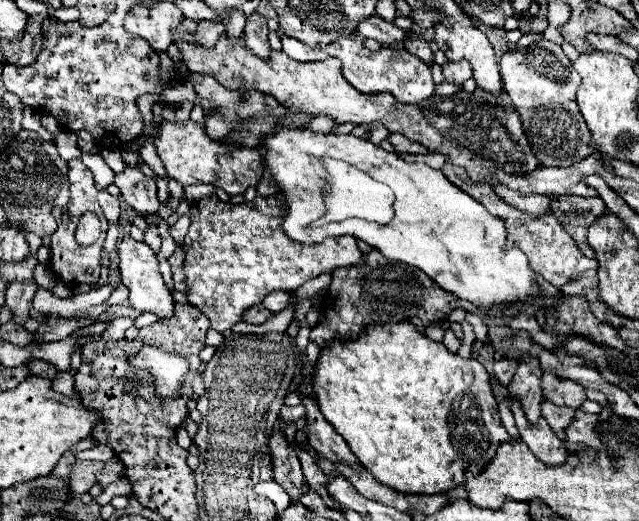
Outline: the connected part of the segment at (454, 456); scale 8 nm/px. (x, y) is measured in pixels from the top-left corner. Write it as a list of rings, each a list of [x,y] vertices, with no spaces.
[[[409,322],[371,326],[371,330],[367,330],[367,334],[363,334],[363,338],[357,338],[355,342],[347,342],[347,346],[343,346],[343,342],[335,342],[335,346],[331,346],[331,350],[327,350],[327,354],[319,356],[319,360],[317,360],[317,368],[313,374],[313,388],[317,392],[319,410],[323,412],[327,422],[345,438],[345,442],[351,446],[351,450],[355,450],[355,456],[359,458],[359,462],[373,474],[373,478],[377,482],[381,482],[401,494],[445,494],[457,486],[463,486],[467,472],[481,474],[493,460],[497,448],[503,442],[511,440],[511,436],[507,434],[507,430],[501,424],[497,402],[491,392],[489,374],[487,374],[485,366],[481,362],[477,362],[475,358],[463,360],[459,354],[451,354],[441,342],[429,340],[425,334],[421,334]]]

